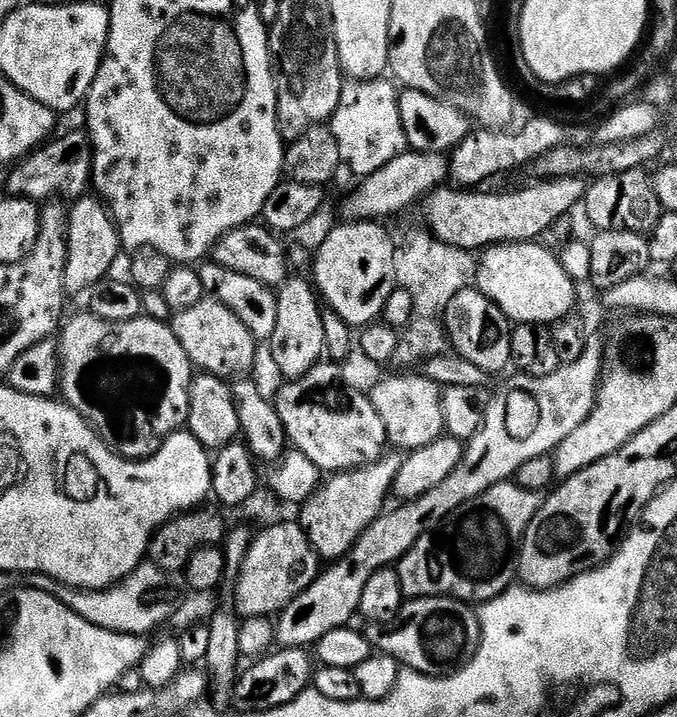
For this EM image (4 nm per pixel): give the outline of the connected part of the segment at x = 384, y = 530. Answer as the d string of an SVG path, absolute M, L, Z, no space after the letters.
M590 334L587 335L586 347L582 350L578 361L563 364L550 375L513 375L514 378L497 393L494 392L489 399L484 425L480 427L478 434L474 434L472 440L464 444L462 458L458 466L454 466L450 478L446 478L446 482L438 482L438 486L434 486L430 494L422 494L422 498L401 503L396 506L400 508L394 509L393 512L385 511L365 530L362 538L358 538L358 542L344 555L343 560L329 563L316 577L315 582L306 590L302 590L302 594L298 594L298 598L290 601L284 607L284 611L279 613L275 621L276 644L281 648L311 649L324 635L330 634L330 630L349 627L355 621L352 619L357 619L360 611L362 589L366 587L366 582L370 582L370 578L374 578L374 574L378 574L378 570L399 564L401 558L416 545L422 533L438 527L463 504L478 498L478 494L490 490L495 484L511 481L516 475L518 466L522 466L522 462L530 462L530 458L555 453L557 446L570 434L574 434L574 430L578 430L578 426L582 426L582 422L586 422L586 418L592 413L592 408L596 404L600 375L603 372L603 354L603 339Z

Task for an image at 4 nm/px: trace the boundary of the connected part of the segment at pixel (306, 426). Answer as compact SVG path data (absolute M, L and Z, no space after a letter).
M332 362L316 364L302 378L281 383L280 393L274 396L287 443L295 451L306 454L324 474L364 468L380 460L390 448L386 426L378 418L371 399L351 388L336 368L339 367Z

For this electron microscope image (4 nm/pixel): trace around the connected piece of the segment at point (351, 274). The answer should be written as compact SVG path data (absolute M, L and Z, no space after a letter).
M340 222L321 242L310 264L310 272L316 275L314 288L323 303L356 330L383 317L386 298L398 287L394 270L398 244L384 227L380 222Z

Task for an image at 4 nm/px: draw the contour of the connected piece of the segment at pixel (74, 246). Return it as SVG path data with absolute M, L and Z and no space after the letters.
M84 194L73 199L68 209L68 249L66 250L66 270L64 271L64 291L87 293L90 286L105 279L108 272L122 255L120 235L116 223L112 221L103 200L95 194Z

